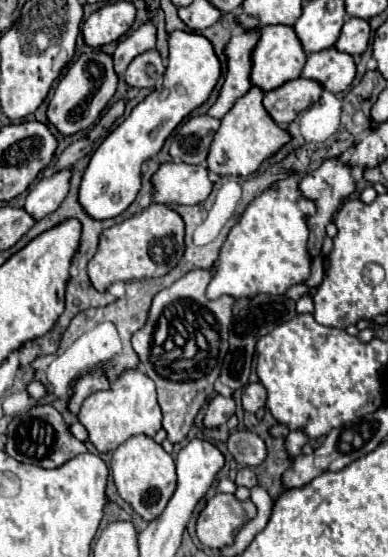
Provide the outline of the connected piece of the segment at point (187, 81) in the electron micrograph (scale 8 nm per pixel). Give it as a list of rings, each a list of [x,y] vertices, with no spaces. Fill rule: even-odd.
[[[172,32],[168,38],[168,64],[162,90],[146,96],[130,116],[108,134],[108,138],[92,154],[80,182],[78,202],[94,220],[108,220],[122,214],[140,190],[140,166],[150,156],[156,156],[172,130],[202,102],[208,100],[220,78],[220,62],[212,44],[196,32]]]

